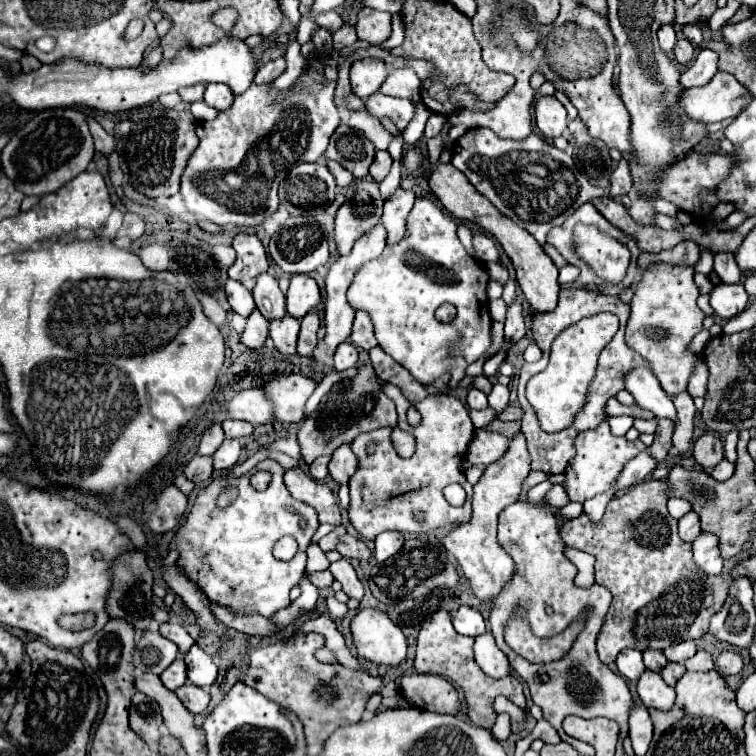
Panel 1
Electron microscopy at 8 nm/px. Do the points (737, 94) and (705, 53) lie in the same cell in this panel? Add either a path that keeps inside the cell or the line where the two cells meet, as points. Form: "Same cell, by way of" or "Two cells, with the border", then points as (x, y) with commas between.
Two cells, with the border (683, 89), (706, 85), (716, 75), (716, 72), (719, 71)

